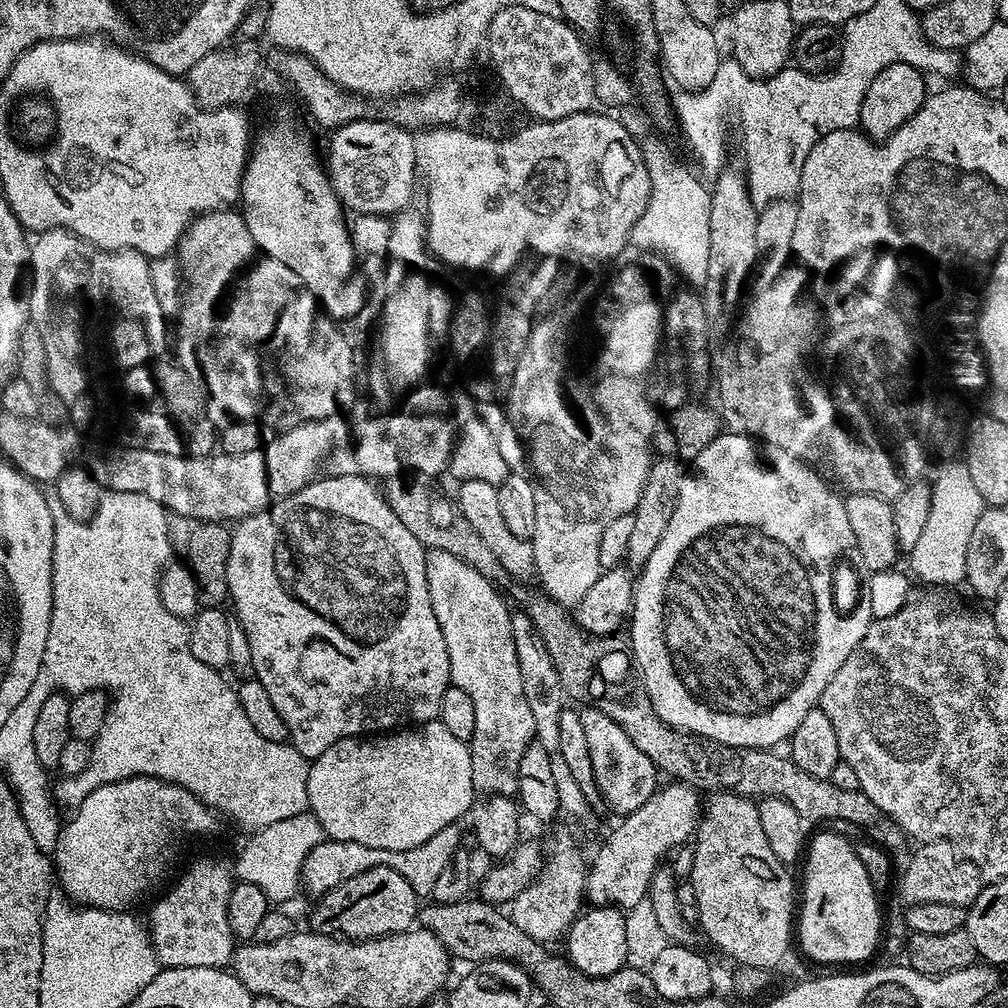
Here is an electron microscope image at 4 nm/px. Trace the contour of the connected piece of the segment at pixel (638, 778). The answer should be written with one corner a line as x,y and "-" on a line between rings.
588,706
580,712
582,727
586,734
586,743
590,750
590,762
594,765
594,778
596,779
596,789
600,791
603,803
612,804
612,808
619,814
627,814
638,810
649,800
658,790
656,776
658,770
638,746
634,746
634,741
626,735
626,730
618,726
602,710

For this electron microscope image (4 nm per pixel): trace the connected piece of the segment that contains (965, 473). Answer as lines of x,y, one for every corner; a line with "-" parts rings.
959,459
942,465
931,485
930,514
914,550
906,554
907,571
924,584
963,585
966,581
966,550
970,546
974,525
978,523
978,518
982,518
986,505
970,479
970,470

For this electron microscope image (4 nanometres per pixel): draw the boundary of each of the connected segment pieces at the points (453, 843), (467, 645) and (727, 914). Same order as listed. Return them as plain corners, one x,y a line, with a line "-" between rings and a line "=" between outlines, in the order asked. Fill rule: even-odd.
459,823
442,826
442,830
438,830
438,834
434,834
434,838
426,838
426,842
422,842
422,846
414,846
410,850
401,852
378,850
370,846
362,846
359,842
342,842
326,838
318,846
314,846
314,850
310,850
310,854
306,854
306,862
302,866
300,875
303,891
305,893
308,891
312,898
319,898
325,896
330,890
334,890
334,886
342,886
342,882
346,882
366,870
386,866
390,870
398,870
398,874
402,874
402,878
406,878
406,882
410,882
410,886
414,886
417,897
431,897
434,881
437,880
442,869
450,863
450,858
454,858
454,854
461,851
460,827
=
431,549
426,555
426,586
430,590
430,606
434,606
434,618
438,618
438,626
442,626
442,638
446,638
446,654
450,654
450,674
452,684
455,687
466,690
470,698
474,698
474,738
470,742
472,749
472,786
477,793
484,796
511,796
515,797
519,793
518,782
520,781
520,763
522,754
534,743
536,727
534,726
534,714
530,714
530,705
526,702
526,694
522,694
522,674
518,674
518,654
514,650
514,638
510,630
510,622
513,613
508,612
502,597
496,593
497,585
486,579
474,566
462,562
462,558
454,558
446,550
=
725,790
707,797
694,833
693,872
690,877
700,915
698,928
730,959
737,960
737,965
772,970
775,964
783,962
788,947
791,944
793,947
794,904
792,908
792,876
788,872
791,872
789,865
783,864
778,854
770,850
770,842
762,831
759,807
749,797

